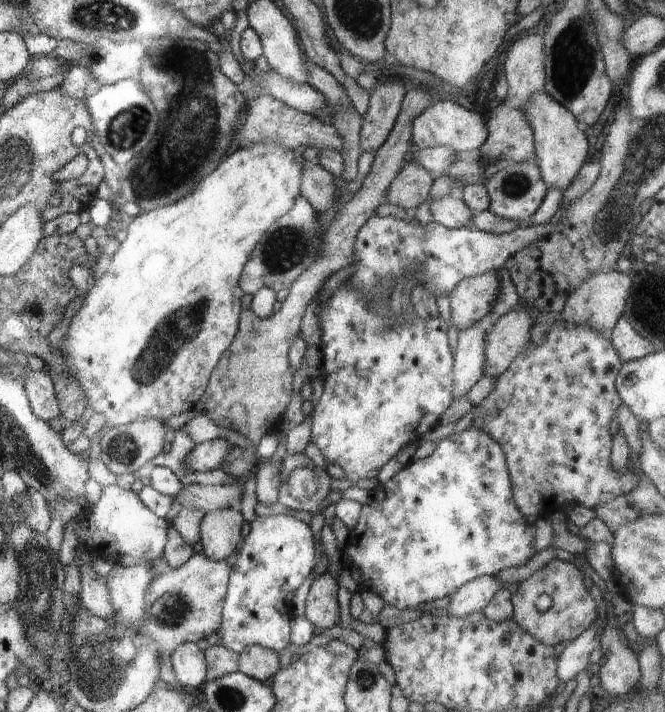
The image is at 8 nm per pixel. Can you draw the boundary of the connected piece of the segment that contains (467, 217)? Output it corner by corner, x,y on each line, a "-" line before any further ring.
460,197
429,198
429,202
434,222
455,229
472,226
475,213

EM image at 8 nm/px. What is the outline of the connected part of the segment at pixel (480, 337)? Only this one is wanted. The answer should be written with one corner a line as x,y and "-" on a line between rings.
478,323
460,330
458,335
458,346
453,354
454,370
454,398
460,398
480,380
484,374
484,364
486,364
486,330

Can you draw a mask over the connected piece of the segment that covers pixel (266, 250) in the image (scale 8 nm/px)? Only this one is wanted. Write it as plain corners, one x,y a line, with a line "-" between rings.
304,197
296,200
294,208
282,218
278,218
256,242
256,248
252,250
252,256
240,275
240,288
244,295
253,295
264,287
273,288
276,293
282,289
289,290
294,280
320,258
324,250
322,238
326,229
327,225
319,220
317,212

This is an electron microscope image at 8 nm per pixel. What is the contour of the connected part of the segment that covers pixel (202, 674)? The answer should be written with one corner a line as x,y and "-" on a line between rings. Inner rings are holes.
197,643
181,644
170,657
180,687
201,689
206,683
207,666
204,651

